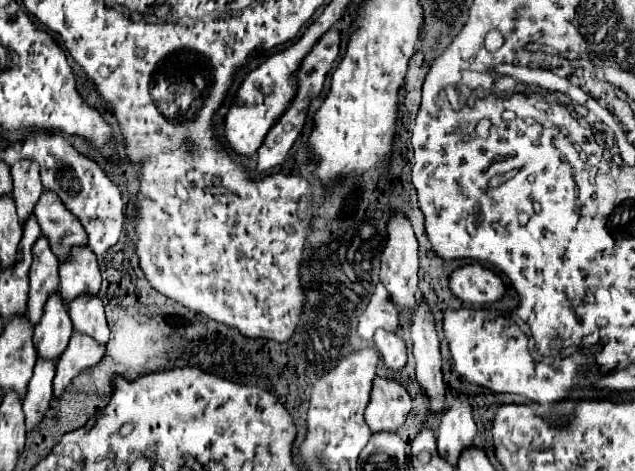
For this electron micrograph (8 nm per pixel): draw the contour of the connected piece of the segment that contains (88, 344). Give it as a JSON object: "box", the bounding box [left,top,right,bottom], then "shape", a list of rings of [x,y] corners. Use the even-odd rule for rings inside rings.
{"box":[54,332,106,396],"shape":[[[74,332],[66,350],[56,362],[56,376],[54,376],[54,394],[60,396],[62,390],[70,384],[70,380],[80,374],[84,368],[96,366],[106,352],[104,344],[96,344],[94,338]]]}

